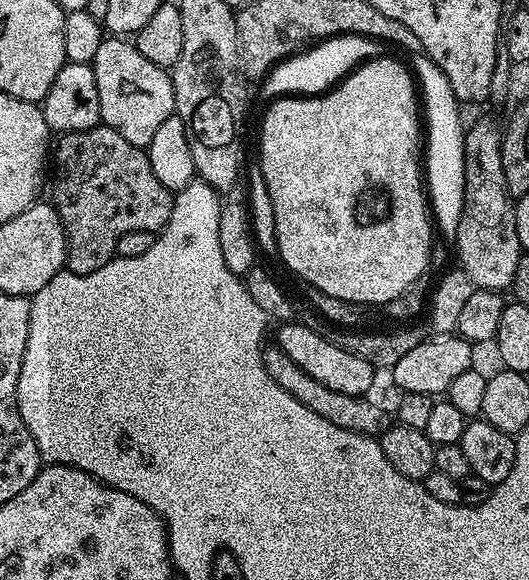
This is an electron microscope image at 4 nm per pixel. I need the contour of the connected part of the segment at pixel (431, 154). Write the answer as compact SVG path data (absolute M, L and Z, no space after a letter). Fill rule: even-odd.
M425 54L413 57L412 72L420 89L420 104L424 109L424 184L428 189L428 204L432 209L432 220L440 231L446 235L446 240L453 242L456 238L456 226L460 226L460 210L464 210L464 123L458 113L460 101L454 97L452 86L448 86L448 78L429 60Z

